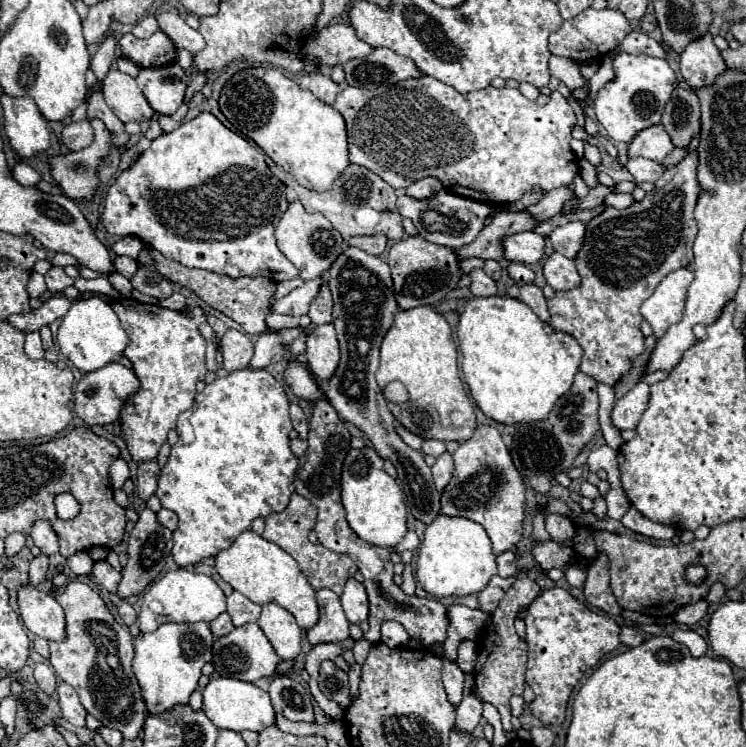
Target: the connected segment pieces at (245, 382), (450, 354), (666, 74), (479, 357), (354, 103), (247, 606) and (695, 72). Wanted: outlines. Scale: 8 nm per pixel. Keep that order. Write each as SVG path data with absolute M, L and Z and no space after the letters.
M246 367L226 377L216 377L196 395L194 405L180 413L176 431L180 437L172 447L168 463L162 467L156 497L162 507L172 509L180 519L174 531L172 555L180 567L186 567L228 549L240 533L250 531L256 517L266 519L272 513L284 511L294 493L298 457L290 449L288 433L292 431L292 421L288 415L288 397L284 387L266 369Z
M424 305L424 307L414 307L408 311L398 311L394 315L394 323L388 329L388 333L382 339L382 347L380 347L380 367L376 371L376 381L380 385L380 389L384 389L390 381L402 381L410 393L408 394L408 403L396 405L396 403L388 403L392 415L412 433L422 435L426 439L440 439L440 441L466 441L472 437L474 429L476 429L476 413L474 413L474 405L464 389L464 383L458 375L458 351L456 351L456 343L452 339L452 329L448 325L448 321L436 313L432 307Z
M620 53L614 59L614 73L616 77L598 91L594 99L594 111L598 121L604 125L606 133L614 141L630 143L636 137L636 133L660 123L664 105L668 103L676 87L676 75L666 59L630 53Z
M470 297L466 301L464 313L458 323L458 339L462 351L462 371L464 381L470 387L470 395L480 411L504 425L542 421L552 411L554 403L572 387L574 375L580 369L582 349L578 341L562 331L552 329L548 323L540 321L528 305L512 297Z
M418 77L398 81L396 85L382 85L374 91L346 87L338 95L334 109L338 109L346 121L350 163L374 171L398 191L418 179L436 177L450 193L484 203L510 203L518 201L522 193L534 185L542 185L546 191L564 185L570 187L574 175L580 171L578 159L570 149L570 133L576 125L576 117L558 91L552 91L550 103L540 107L512 87L486 87L462 95L438 79Z
M234 591L228 597L228 613L230 613L236 627L242 627L242 625L246 625L250 621L258 621L260 611L262 611L260 605L252 603L246 595L242 595L238 591Z
M710 33L690 43L680 55L680 73L694 91L712 85L712 81L716 81L716 77L724 71L728 71L728 65Z

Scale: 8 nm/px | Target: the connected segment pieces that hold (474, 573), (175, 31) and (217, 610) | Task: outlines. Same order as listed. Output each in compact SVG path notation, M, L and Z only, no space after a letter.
M438 515L424 533L420 543L420 555L416 563L416 579L432 597L448 595L470 595L480 593L492 575L496 575L496 557L492 553L492 543L486 529L468 521L466 517Z
M164 11L156 15L156 21L160 25L160 31L166 33L176 47L188 49L190 53L198 53L204 49L204 37L186 25L186 21L176 11Z
M176 569L166 573L162 579L158 579L152 587L146 589L146 593L142 595L138 623L142 633L150 633L164 623L198 623L198 621L210 623L224 611L226 611L226 595L212 577L186 569Z

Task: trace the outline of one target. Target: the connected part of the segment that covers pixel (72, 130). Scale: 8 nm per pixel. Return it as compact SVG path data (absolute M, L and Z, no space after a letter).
M78 121L78 123L70 123L64 127L62 131L62 143L70 149L70 151L80 151L84 147L88 147L94 139L94 131L90 127L90 121Z

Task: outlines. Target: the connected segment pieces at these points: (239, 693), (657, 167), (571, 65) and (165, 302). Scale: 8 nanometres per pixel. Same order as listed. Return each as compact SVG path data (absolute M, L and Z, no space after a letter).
M230 677L212 679L204 689L204 713L218 729L232 729L232 731L262 731L268 725L274 725L274 707L266 691L258 689L254 683L244 683Z
M632 157L632 159L628 159L626 169L634 175L636 183L644 183L644 181L652 181L654 183L664 173L664 167L660 163L644 159L644 157Z
M550 57L550 75L560 79L570 91L578 89L578 87L586 87L586 81L582 79L580 71L578 71L578 63L568 59L568 57Z
M176 291L176 293L172 293L168 299L162 299L162 301L160 301L160 305L162 305L162 307L166 307L166 309L176 309L176 311L178 311L180 307L184 307L184 305L186 305L186 299L184 299L184 295L182 295L182 293L178 293L178 291Z

